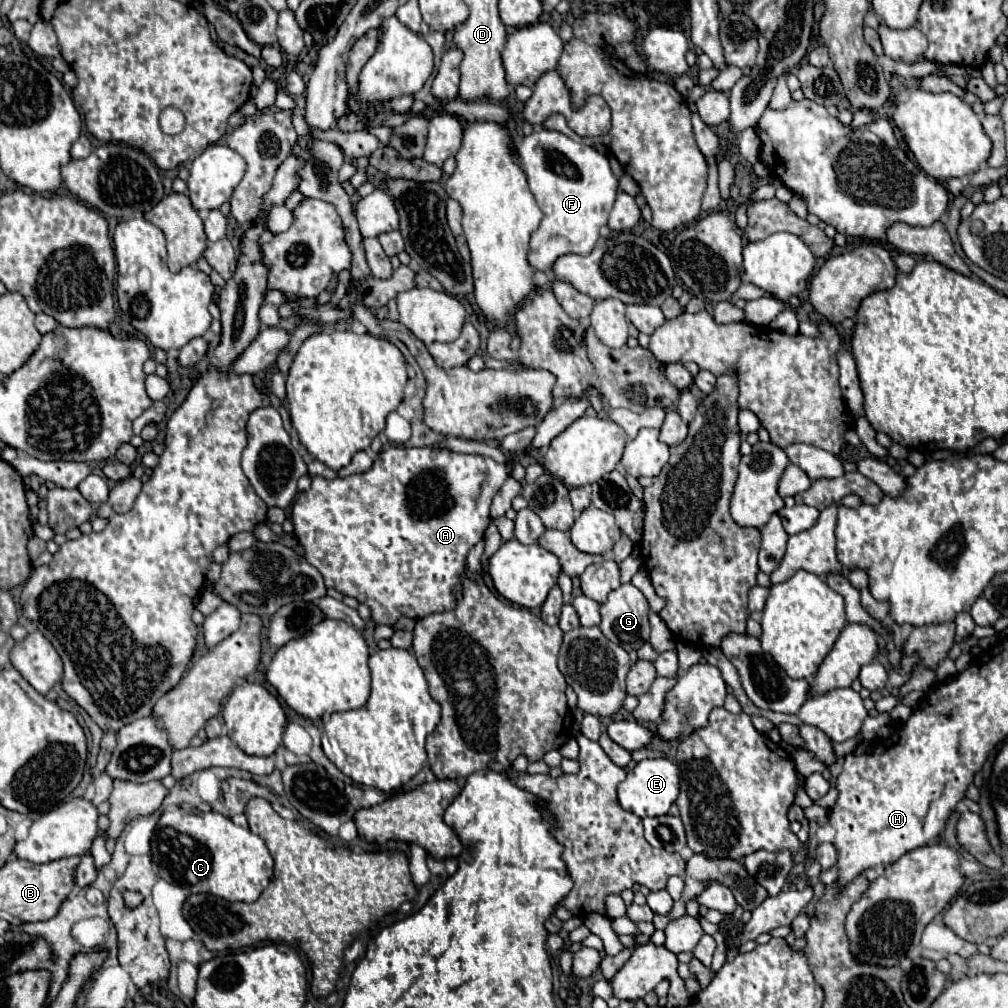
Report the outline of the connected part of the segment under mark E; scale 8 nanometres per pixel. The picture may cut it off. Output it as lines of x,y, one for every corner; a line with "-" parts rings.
665,757
643,759
633,769
627,771
627,779
619,785
619,803
625,811
635,813
637,817
659,817
665,815
671,803
679,795
679,767

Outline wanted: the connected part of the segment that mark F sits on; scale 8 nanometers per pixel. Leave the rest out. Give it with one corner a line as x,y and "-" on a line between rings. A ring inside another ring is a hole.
549,129
533,131
523,137
517,151
529,187
543,211
541,225
531,235
529,265
537,271
549,271
561,255
587,255
599,241
599,229
607,223
617,193
617,177
611,173
607,157
589,145
-
537,145
541,145
543,151
535,151

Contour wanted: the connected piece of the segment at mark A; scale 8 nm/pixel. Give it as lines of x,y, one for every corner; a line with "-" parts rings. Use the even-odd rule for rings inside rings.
391,445
379,453
375,459
373,467
365,473
349,475
343,479
325,479
325,477
313,477
311,489
301,491
297,495
297,507
293,503
291,511
291,521
295,527
295,535
299,543
305,549
305,559
317,567
325,579
327,587
335,587
339,593
355,597
359,603
365,603
371,609
371,619
375,625
395,625
399,619
409,617
409,619
423,619
431,613
445,613
457,607
463,591
463,575
467,571
467,553
469,549
483,539
483,533
491,521
489,517
489,505
495,493
501,489
503,481
511,475
517,459
507,457
505,463
499,463
491,457
483,455
465,455
465,453
455,453
451,449
433,449
433,447
421,447
421,449
407,449
403,445

